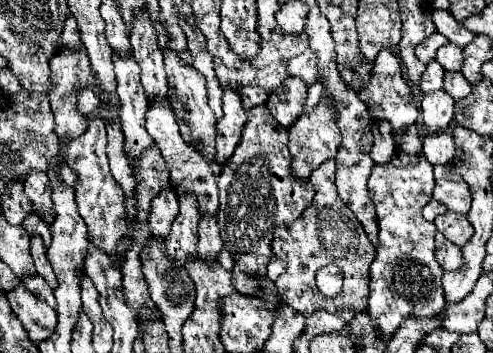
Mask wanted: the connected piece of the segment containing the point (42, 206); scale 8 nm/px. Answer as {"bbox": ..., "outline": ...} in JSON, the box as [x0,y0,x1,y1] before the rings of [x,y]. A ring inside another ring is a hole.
{"bbox":[24,172,52,224],"outline":[[[30,172],[24,180],[24,194],[32,202],[34,214],[40,214],[46,222],[52,224],[52,186],[44,172]]]}

